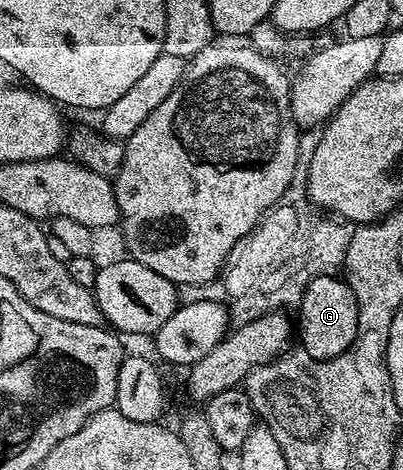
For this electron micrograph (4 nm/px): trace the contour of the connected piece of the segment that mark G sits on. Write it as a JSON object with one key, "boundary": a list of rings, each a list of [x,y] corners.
{"boundary":[[[335,275],[314,277],[301,297],[298,312],[298,343],[300,339],[299,346],[307,358],[309,355],[312,361],[333,359],[352,347],[358,333],[358,301],[354,290],[350,289],[343,278]]]}

